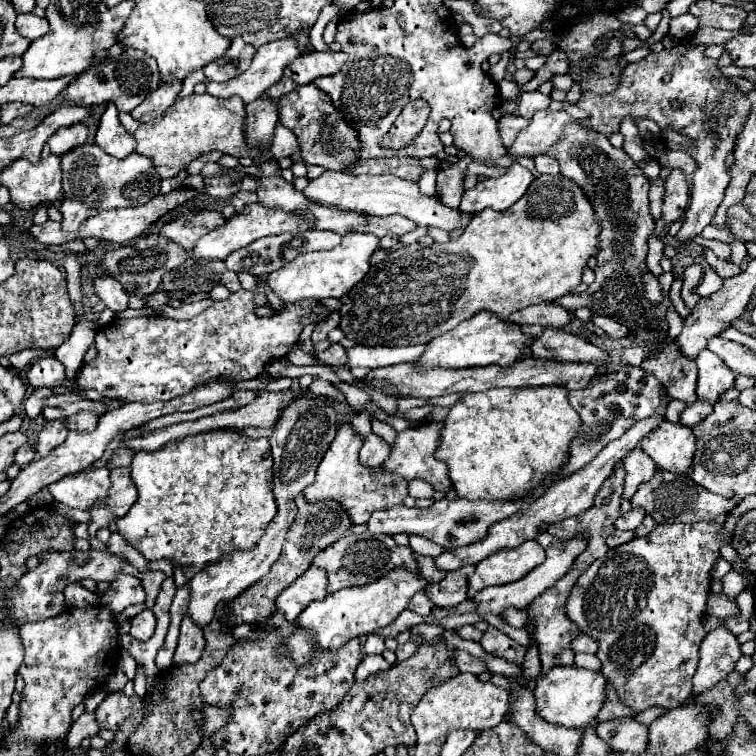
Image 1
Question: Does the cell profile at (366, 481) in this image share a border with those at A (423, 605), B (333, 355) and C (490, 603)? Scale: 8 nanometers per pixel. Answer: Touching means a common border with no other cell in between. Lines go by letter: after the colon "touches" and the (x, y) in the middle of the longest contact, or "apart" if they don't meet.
A: apart
B: apart
C: apart

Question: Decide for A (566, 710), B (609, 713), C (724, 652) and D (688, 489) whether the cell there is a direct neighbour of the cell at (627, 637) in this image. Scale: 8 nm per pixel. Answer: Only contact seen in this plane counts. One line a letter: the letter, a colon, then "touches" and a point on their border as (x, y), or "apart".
A: touches (603, 675)
B: touches (619, 697)
C: touches (697, 663)
D: touches (686, 522)

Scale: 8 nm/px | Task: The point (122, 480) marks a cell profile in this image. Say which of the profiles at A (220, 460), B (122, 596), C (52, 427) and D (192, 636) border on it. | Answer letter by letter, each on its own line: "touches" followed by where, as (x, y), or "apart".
A: touches (136, 494)
B: apart
C: apart
D: apart

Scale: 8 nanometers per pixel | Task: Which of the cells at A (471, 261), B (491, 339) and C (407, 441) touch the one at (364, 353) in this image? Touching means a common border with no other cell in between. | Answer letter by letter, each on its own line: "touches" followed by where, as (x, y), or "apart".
A: touches (390, 346)
B: touches (420, 354)
C: apart

